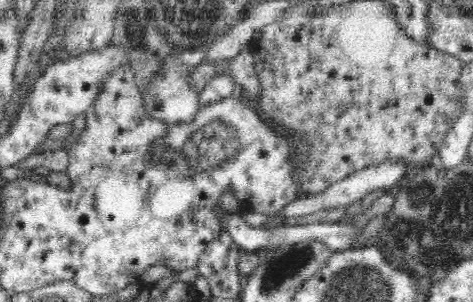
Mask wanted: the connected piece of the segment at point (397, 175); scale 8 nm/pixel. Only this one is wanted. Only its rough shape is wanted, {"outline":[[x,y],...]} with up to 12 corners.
{"outline":[[386,161],[353,172],[276,215],[348,207],[402,180],[405,164]]}

